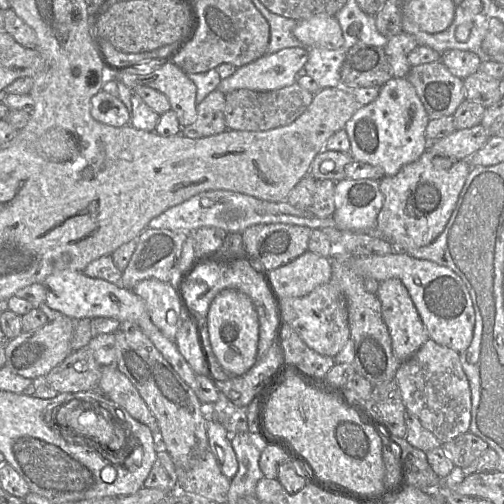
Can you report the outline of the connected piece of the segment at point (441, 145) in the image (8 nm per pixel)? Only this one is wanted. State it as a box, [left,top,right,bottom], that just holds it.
[428,124,491,161]

